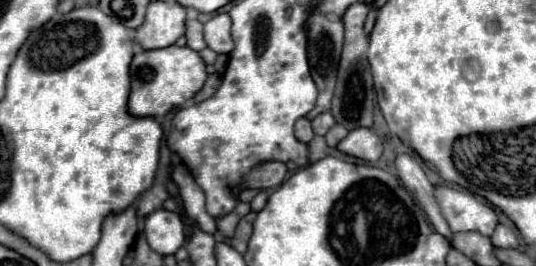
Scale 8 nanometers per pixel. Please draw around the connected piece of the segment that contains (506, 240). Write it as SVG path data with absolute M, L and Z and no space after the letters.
M497 225L495 233L491 235L491 243L495 247L503 247L503 249L507 249L507 247L517 249L519 247L519 239L517 239L515 231L509 229L509 227L505 227L505 225Z

